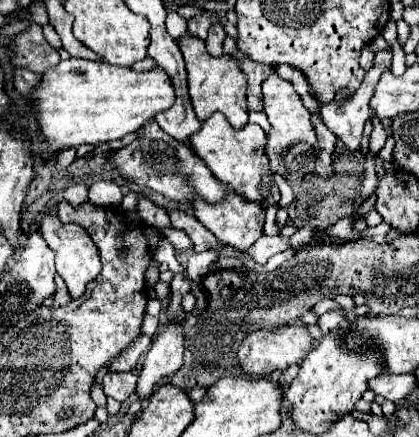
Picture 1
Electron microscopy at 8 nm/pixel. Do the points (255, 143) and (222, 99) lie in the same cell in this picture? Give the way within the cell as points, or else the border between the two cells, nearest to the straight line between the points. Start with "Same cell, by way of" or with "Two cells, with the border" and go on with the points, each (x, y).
Two cells, with the border (202, 122), (206, 121), (216, 112), (223, 113), (227, 121), (235, 129), (242, 129), (248, 122)

